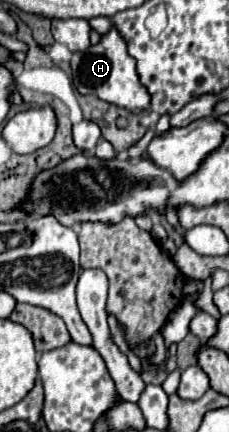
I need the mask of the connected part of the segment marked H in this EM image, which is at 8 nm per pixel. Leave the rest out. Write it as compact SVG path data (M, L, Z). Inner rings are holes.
M111 28L109 34L105 34L97 46L91 46L85 52L75 52L71 56L71 70L73 86L79 94L95 94L101 100L127 108L133 114L147 110L151 104L149 92L145 92L145 86L137 80L137 62L129 56L127 44L115 28Z

